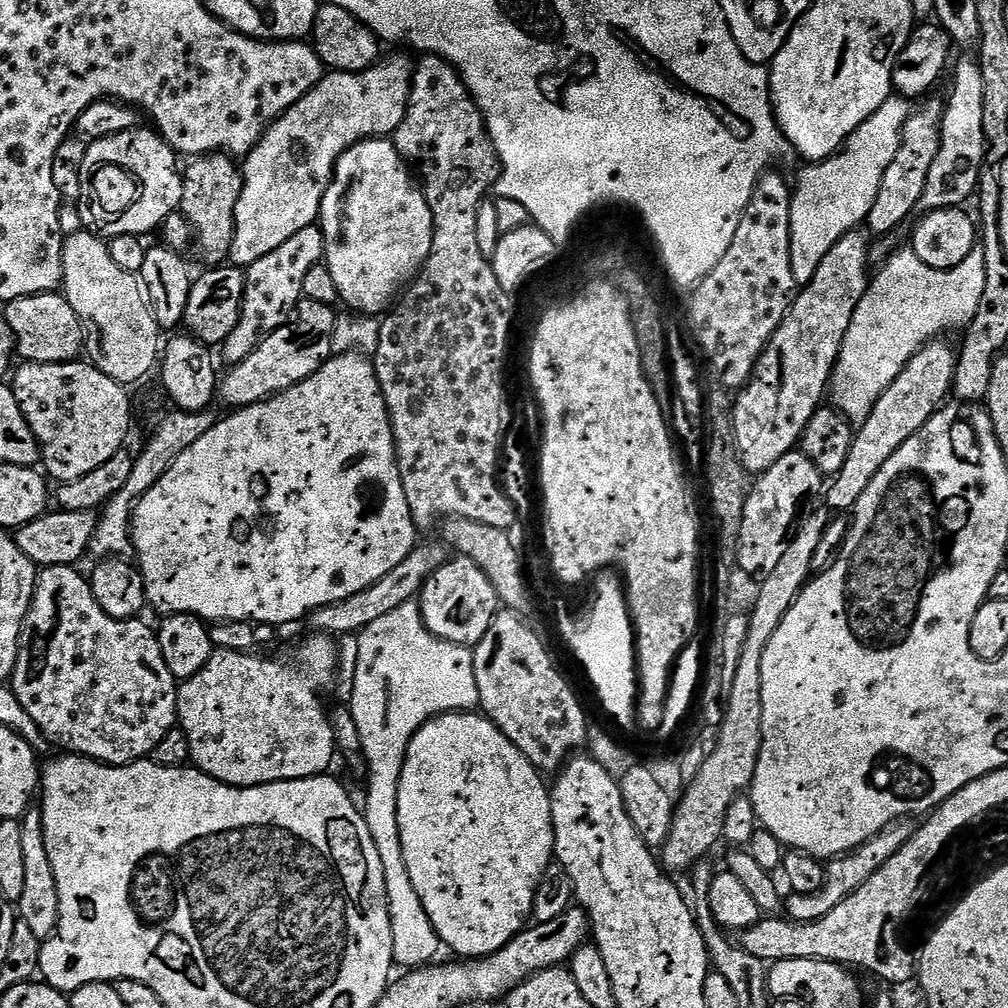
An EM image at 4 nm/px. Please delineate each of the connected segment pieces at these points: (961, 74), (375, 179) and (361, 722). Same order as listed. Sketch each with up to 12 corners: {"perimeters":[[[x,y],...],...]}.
{"perimeters":[[[979,59],[955,61],[921,213],[963,209],[984,165]],[[388,138],[338,158],[318,227],[340,300],[387,313],[430,206]],[[415,599],[360,629],[350,711],[401,969],[442,945],[406,870],[398,782],[426,722],[479,709],[471,647]]]}

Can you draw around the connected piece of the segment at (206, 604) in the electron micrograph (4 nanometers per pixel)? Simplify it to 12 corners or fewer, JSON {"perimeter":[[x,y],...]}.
{"perimeter":[[357,351],[132,512],[148,604],[303,621],[418,543]]}

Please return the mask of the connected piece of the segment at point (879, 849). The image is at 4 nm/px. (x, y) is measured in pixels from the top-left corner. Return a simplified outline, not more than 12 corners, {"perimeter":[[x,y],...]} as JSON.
{"perimeter":[[898,820],[851,854],[827,861],[819,892],[787,897],[787,919],[830,914],[906,842],[917,825]]}

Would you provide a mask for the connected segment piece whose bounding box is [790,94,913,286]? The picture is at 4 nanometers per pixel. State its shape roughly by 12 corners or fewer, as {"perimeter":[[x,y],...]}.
{"perimeter":[[893,94],[794,180],[797,285],[867,221],[913,105]]}

